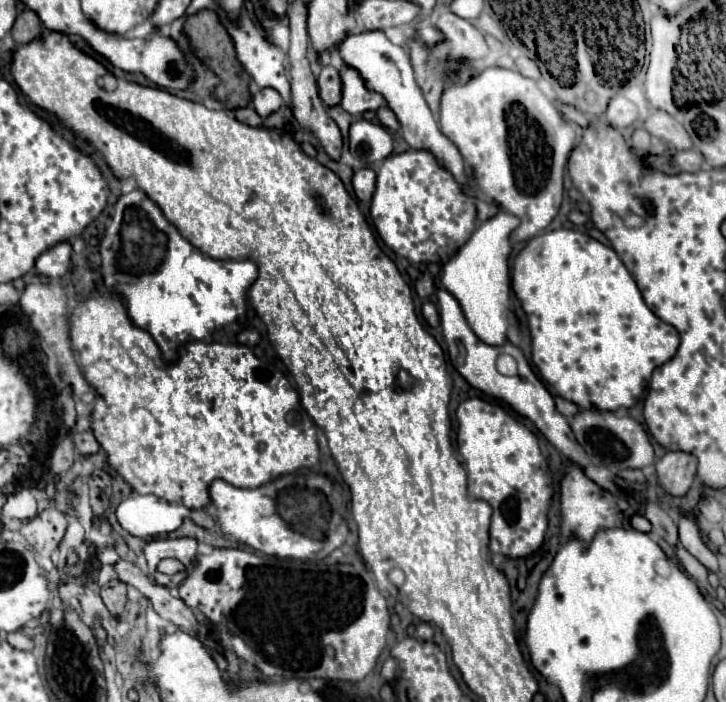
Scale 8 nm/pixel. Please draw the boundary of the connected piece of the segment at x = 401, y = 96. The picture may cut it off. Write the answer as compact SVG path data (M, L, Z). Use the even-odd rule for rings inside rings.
M366 30L360 34L348 34L342 38L342 42L336 46L338 56L342 58L342 62L354 70L358 70L360 78L364 80L366 88L378 92L384 96L388 108L396 114L398 122L402 124L402 132L406 142L412 148L418 150L430 150L432 154L436 154L436 158L448 166L448 170L452 170L452 174L456 174L456 180L460 184L466 184L470 178L464 174L464 160L462 154L456 150L456 146L452 146L452 142L440 132L436 120L432 118L432 112L422 96L422 90L416 84L414 72L412 72L412 64L408 60L408 54L404 52L402 46L392 44L386 34L382 30Z

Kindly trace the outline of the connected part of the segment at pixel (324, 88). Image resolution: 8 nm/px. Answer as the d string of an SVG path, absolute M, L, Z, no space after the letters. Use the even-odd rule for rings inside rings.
M324 66L322 68L318 84L320 84L320 96L322 96L322 100L328 106L340 104L340 98L342 98L342 80L340 80L340 72L334 66Z

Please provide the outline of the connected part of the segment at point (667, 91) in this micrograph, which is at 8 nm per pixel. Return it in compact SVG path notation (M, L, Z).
M658 14L656 18L652 18L652 50L650 50L650 66L646 72L646 98L652 104L652 108L660 108L666 110L668 114L676 114L676 104L672 98L672 86L674 86L674 68L676 68L676 44L680 38L680 30L678 26L672 26L680 16L676 16L674 20L666 20L662 14Z

